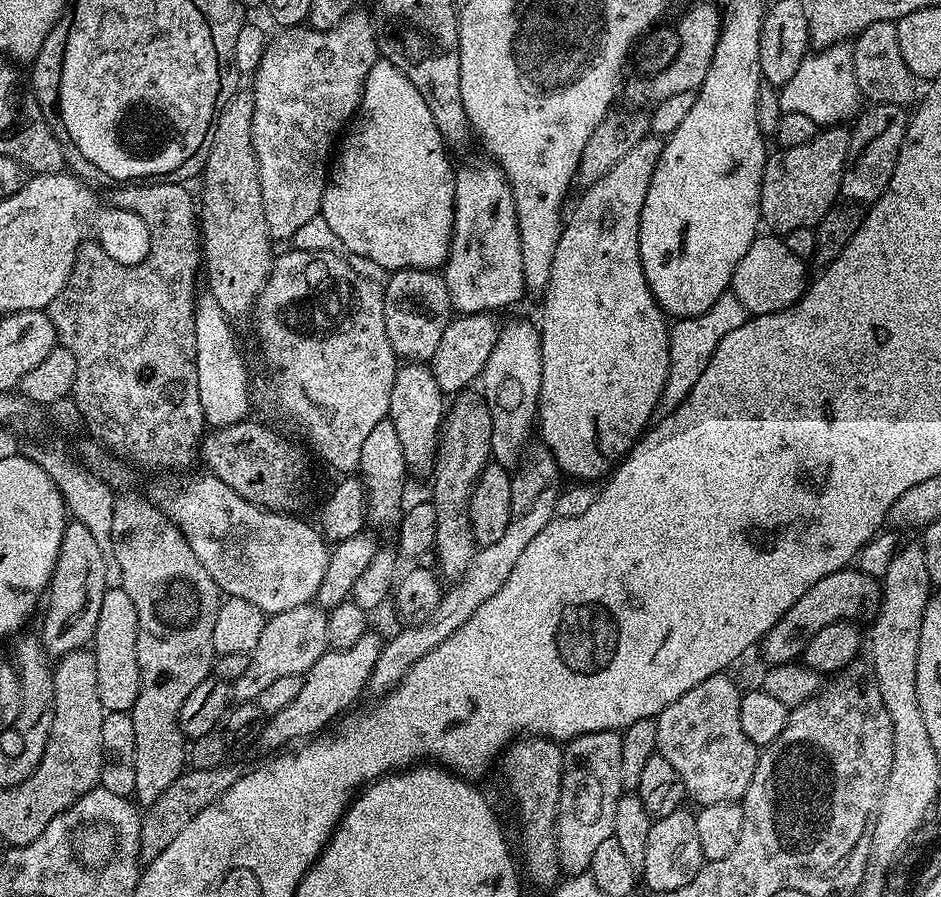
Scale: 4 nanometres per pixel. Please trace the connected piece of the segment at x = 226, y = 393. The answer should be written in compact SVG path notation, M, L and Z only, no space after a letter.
M204 290L196 297L194 336L196 338L196 365L198 366L198 399L202 402L204 423L209 429L228 428L245 419L248 412L248 368L236 341L233 321L218 306L214 294Z

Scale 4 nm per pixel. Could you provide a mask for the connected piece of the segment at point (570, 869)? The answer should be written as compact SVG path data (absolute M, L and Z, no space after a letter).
M591 732L574 737L567 741L564 748L564 773L560 787L560 813L556 816L556 845L560 859L561 873L578 876L588 872L590 862L594 858L594 850L598 850L601 842L613 836L614 810L618 810L618 802L622 795L622 738L620 732Z

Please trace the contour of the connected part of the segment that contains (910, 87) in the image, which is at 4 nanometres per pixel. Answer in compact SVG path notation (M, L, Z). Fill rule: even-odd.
M891 20L874 22L874 26L866 26L852 44L852 57L854 58L854 78L860 87L861 97L872 104L898 104L908 106L912 95L916 92L918 81L913 76L910 66L906 66L906 58L902 58L902 46L898 46L898 30Z

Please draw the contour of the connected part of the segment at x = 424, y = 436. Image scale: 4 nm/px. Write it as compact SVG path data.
M424 362L401 363L396 370L394 390L390 390L390 406L388 407L387 419L391 420L398 438L402 442L402 454L413 473L424 471L424 473L427 473L433 467L438 447L438 437L445 415L446 396L445 393L441 392L438 382L434 382L434 374L431 367Z

